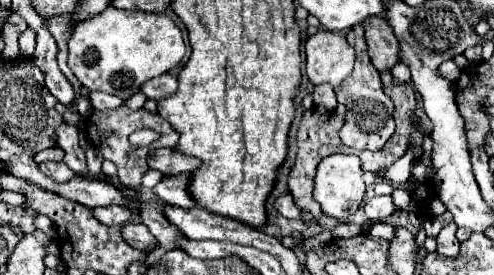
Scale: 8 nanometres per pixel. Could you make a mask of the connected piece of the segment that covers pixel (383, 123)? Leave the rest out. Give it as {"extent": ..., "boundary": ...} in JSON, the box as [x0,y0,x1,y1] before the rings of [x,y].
{"extent":[337,24,395,150],"boundary":[[[357,24],[355,28],[351,28],[347,32],[347,42],[355,48],[357,60],[355,60],[355,68],[353,72],[345,78],[345,82],[341,84],[341,88],[337,86],[337,102],[347,106],[347,114],[345,114],[345,124],[339,132],[341,140],[345,146],[357,148],[357,150],[381,150],[385,146],[385,142],[391,138],[391,134],[395,132],[395,122],[393,122],[393,102],[389,100],[389,96],[385,96],[383,92],[383,84],[379,80],[379,72],[375,70],[375,66],[369,60],[367,54],[367,44],[365,44],[365,36],[363,36],[363,26]]]}

